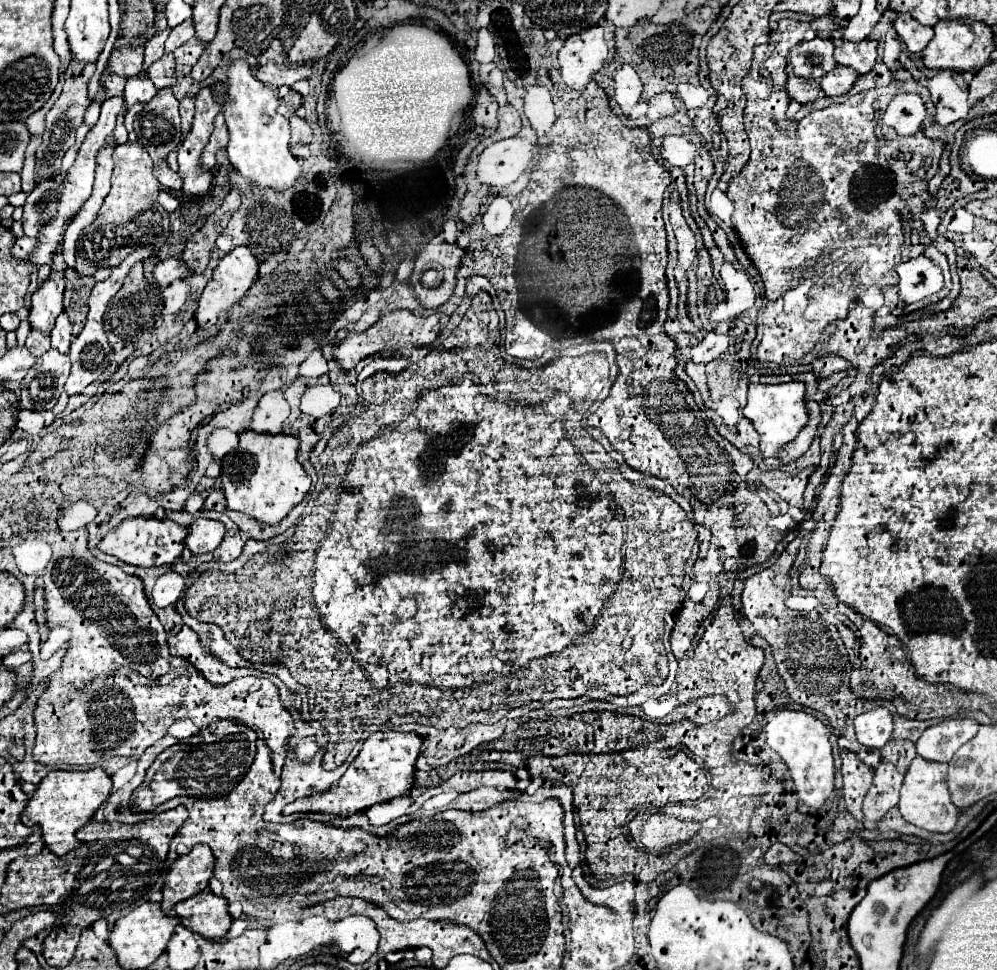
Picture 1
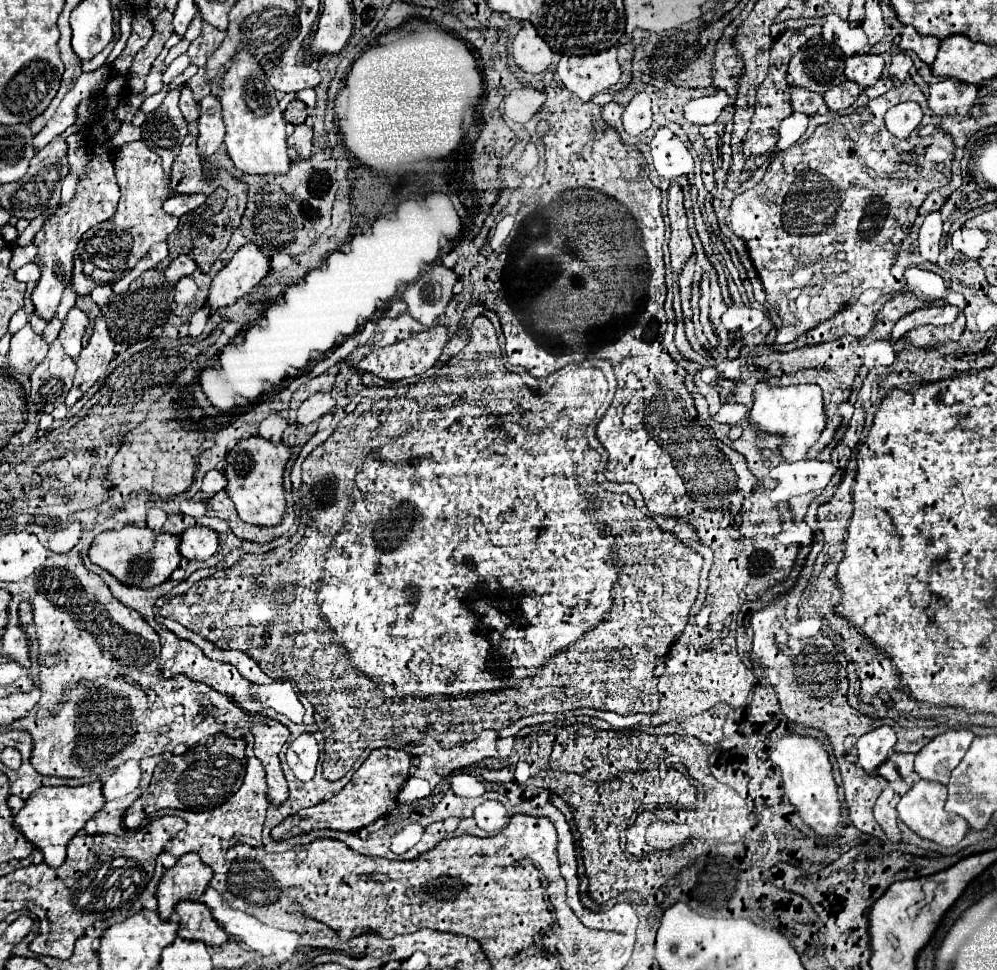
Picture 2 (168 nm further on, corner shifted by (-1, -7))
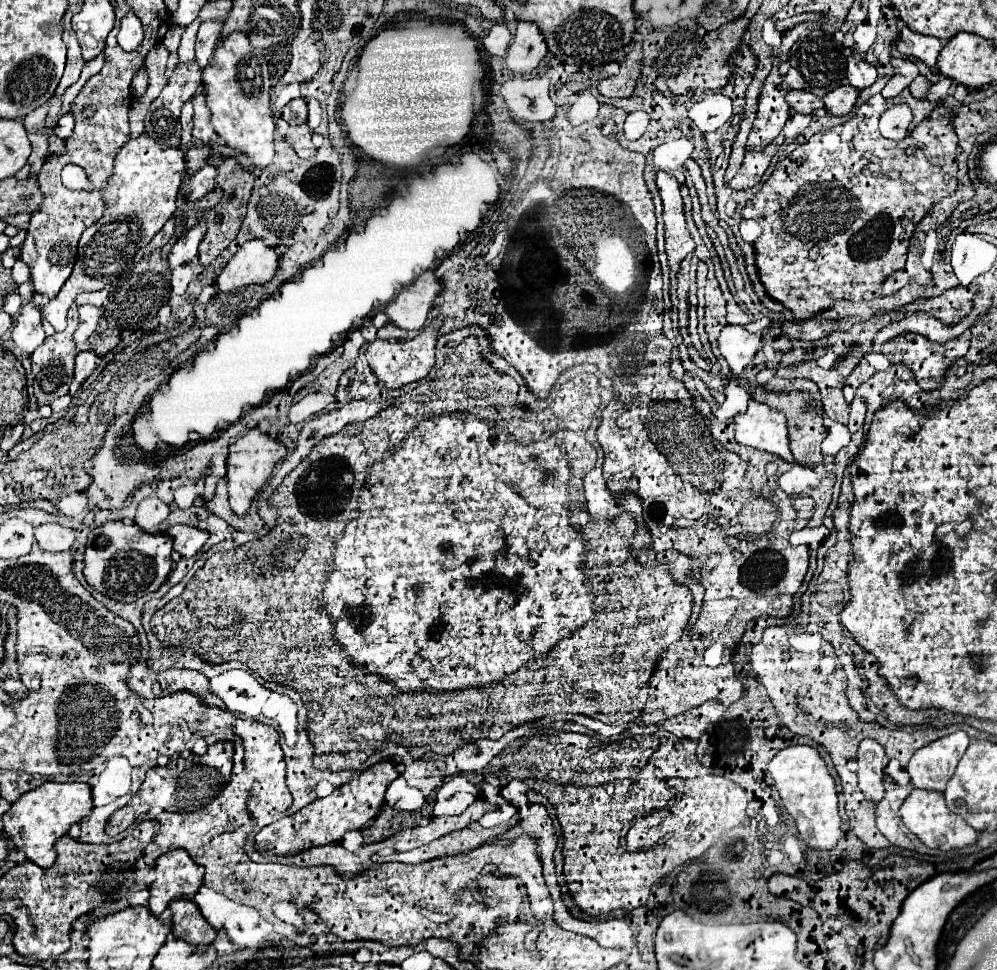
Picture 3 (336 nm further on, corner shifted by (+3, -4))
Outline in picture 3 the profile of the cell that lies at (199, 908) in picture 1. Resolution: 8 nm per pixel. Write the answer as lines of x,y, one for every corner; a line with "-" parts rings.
173,899
169,903
173,913
173,935
193,945
211,945
217,931
201,915
199,907
189,899

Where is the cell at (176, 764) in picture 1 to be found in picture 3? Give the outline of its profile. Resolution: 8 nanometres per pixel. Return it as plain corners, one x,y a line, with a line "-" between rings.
217,741
217,743
209,745
205,755
197,755
197,761
193,761
189,765
173,763
173,765
151,769
147,773
145,781
141,783
141,789
133,795
133,801
129,801
129,805
125,805
117,813
113,813
105,831
109,835
123,833
139,815
147,813
151,807
161,807
165,811
177,811
177,813
197,811
199,807
205,807
229,783
231,769
233,769
233,753
235,753
235,749
233,749
231,741

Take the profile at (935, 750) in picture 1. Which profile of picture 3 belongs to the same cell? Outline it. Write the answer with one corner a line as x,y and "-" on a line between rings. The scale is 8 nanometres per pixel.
955,731
917,749
907,763
911,783
927,791
943,791
969,741
965,731

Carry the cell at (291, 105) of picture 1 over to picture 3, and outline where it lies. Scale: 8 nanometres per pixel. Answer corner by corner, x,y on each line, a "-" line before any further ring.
293,99
285,105
281,115
289,125
301,125
307,121
307,103
305,99

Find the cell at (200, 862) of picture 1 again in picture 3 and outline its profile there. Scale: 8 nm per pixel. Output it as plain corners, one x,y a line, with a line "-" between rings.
175,849
157,859
155,881
149,885
149,911
161,915
171,899
193,899
203,885
205,869
185,849

